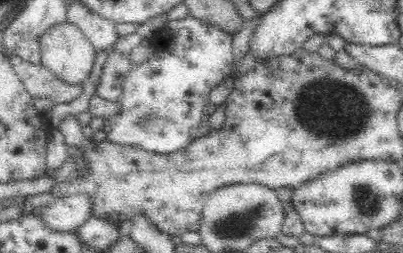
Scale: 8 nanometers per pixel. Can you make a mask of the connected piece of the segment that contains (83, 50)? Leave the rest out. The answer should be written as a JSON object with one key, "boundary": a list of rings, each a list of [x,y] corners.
{"boundary":[[[67,19],[42,32],[39,48],[40,63],[70,83],[82,82],[92,71],[96,49]]]}

